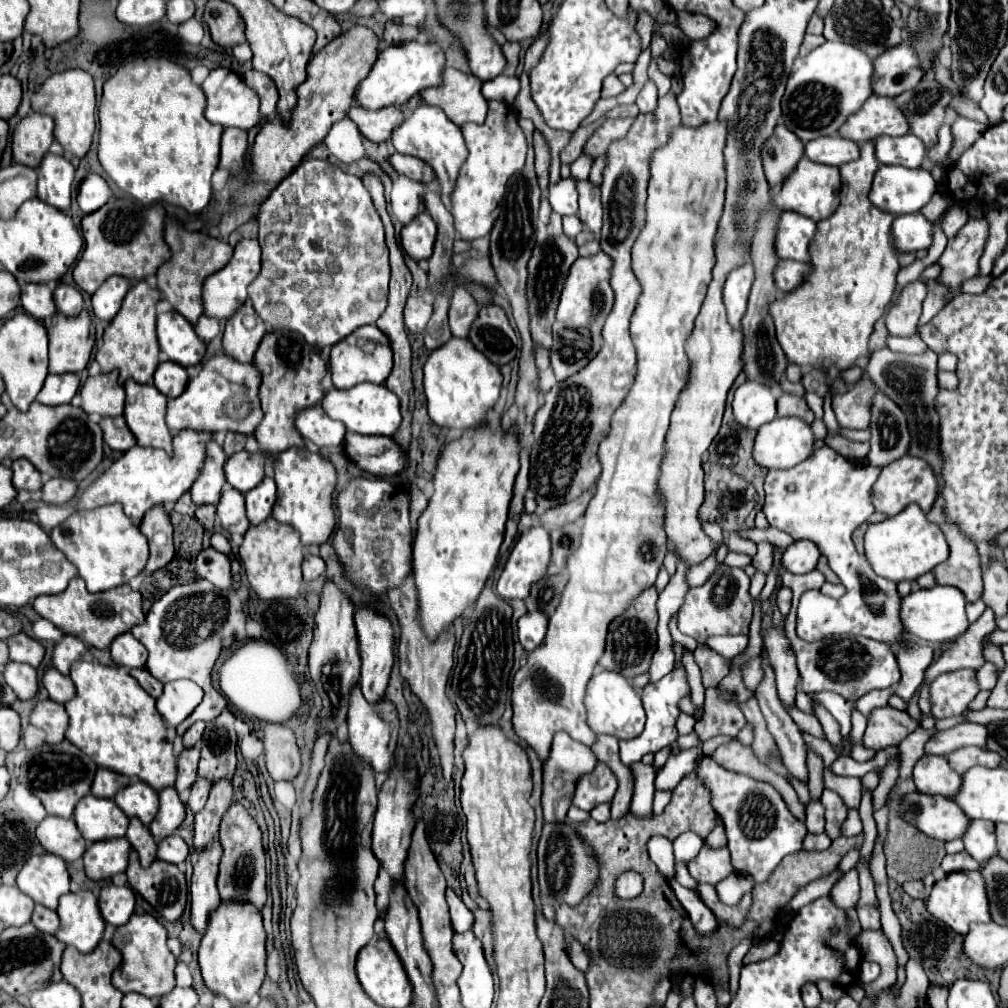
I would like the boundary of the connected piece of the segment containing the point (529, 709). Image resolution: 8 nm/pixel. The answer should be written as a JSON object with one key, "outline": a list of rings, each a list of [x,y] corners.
{"outline":[[[713,120],[697,128],[679,124],[669,134],[665,146],[657,148],[651,156],[649,170],[649,198],[647,198],[647,224],[641,236],[633,244],[633,272],[643,286],[637,308],[631,316],[631,338],[637,348],[637,376],[627,400],[617,408],[613,416],[613,428],[609,436],[599,444],[601,476],[597,480],[595,496],[591,498],[581,526],[579,548],[567,558],[569,582],[561,594],[561,602],[555,614],[549,618],[547,638],[541,648],[533,650],[527,664],[519,668],[513,680],[513,730],[519,738],[535,748],[541,760],[549,752],[549,740],[553,732],[567,732],[573,740],[587,746],[593,744],[595,734],[587,726],[585,692],[587,682],[593,676],[593,668],[605,650],[605,632],[609,620],[619,616],[629,600],[637,598],[641,590],[655,584],[663,558],[667,554],[665,534],[665,510],[657,496],[657,476],[665,454],[665,436],[669,430],[669,418],[675,402],[689,382],[691,360],[685,352],[685,340],[693,330],[695,316],[703,304],[711,268],[715,266],[713,238],[723,212],[725,200],[725,160],[723,148],[727,138],[727,122]]]}

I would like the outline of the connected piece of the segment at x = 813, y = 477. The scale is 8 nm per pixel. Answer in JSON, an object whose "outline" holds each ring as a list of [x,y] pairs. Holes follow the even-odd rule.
{"outline":[[[829,446],[815,450],[809,460],[789,470],[767,472],[767,498],[763,506],[767,522],[773,528],[791,534],[795,540],[807,538],[817,542],[821,554],[827,556],[831,570],[847,588],[847,592],[839,600],[827,598],[819,590],[807,590],[801,596],[797,612],[797,636],[801,640],[813,642],[829,634],[861,634],[889,646],[895,644],[901,648],[907,644],[907,632],[899,616],[901,596],[897,592],[897,584],[877,576],[867,556],[859,554],[855,550],[855,544],[851,542],[855,528],[867,522],[875,512],[875,506],[871,502],[871,486],[875,484],[877,476],[879,468],[857,466]],[[789,484],[797,484],[795,492],[787,490]]]}

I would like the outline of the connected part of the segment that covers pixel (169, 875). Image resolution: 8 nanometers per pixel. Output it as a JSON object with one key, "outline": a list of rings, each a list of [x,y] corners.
{"outline":[[[129,852],[127,868],[129,886],[137,890],[165,920],[177,920],[187,904],[187,884],[185,874],[179,866],[155,860],[149,868],[139,864],[137,852]]]}

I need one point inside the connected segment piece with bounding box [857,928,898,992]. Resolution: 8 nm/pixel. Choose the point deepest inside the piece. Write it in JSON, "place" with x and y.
{"place":[874,944]}

